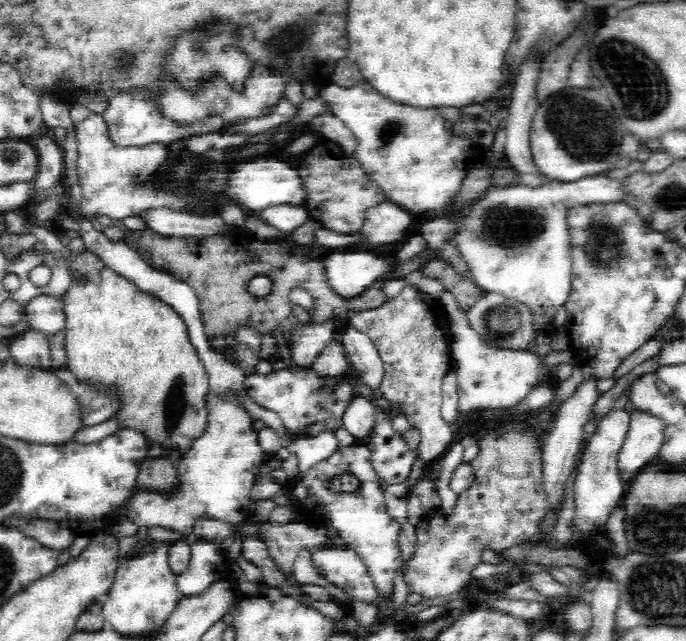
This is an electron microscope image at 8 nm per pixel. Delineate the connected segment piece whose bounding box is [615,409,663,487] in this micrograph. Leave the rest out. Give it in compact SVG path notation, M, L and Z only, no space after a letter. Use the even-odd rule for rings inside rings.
M634 409L630 413L629 431L617 454L617 471L622 486L630 487L632 480L654 462L660 448L663 424L647 412Z

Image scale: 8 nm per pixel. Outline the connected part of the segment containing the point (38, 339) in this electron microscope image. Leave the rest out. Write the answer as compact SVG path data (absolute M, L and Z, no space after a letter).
M28 330L7 345L15 364L49 369L50 353L46 337Z

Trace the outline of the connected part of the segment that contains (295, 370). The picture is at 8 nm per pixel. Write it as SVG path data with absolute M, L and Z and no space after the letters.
M296 363L268 374L256 374L245 380L244 387L256 403L278 413L293 433L314 438L322 432L335 433L344 428L345 410L350 400L357 396L353 381L347 377L322 375L313 364L302 366Z

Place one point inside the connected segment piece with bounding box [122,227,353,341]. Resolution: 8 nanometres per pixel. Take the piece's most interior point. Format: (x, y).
(220, 269)

